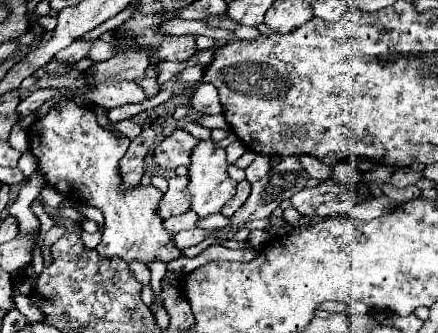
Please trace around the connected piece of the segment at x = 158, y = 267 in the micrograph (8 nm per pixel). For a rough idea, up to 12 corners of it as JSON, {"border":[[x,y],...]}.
{"border":[[153,262],[151,286],[155,302],[163,306],[161,300],[161,278],[167,272],[163,262]]}

